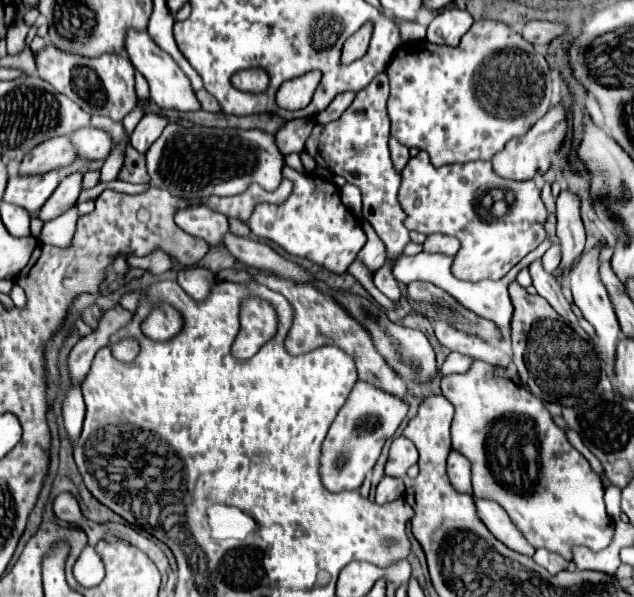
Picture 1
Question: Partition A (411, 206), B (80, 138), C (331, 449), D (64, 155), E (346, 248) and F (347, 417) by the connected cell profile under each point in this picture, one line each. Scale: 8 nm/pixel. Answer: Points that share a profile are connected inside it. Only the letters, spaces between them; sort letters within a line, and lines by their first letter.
A
B
C F
D
E

